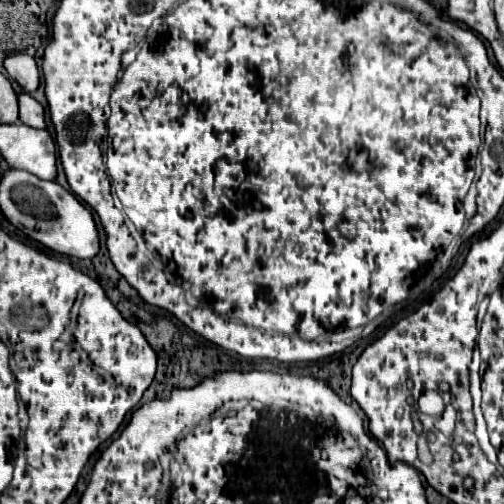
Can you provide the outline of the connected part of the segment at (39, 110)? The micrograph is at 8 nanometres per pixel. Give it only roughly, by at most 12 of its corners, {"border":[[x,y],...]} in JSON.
{"border":[[19,94],[19,120],[31,128],[47,128],[43,106]]}

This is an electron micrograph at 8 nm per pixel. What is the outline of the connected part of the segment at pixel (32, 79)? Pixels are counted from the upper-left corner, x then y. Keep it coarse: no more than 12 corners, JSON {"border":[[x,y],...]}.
{"border":[[13,54],[5,70],[25,92],[39,88],[39,68],[29,54]]}

